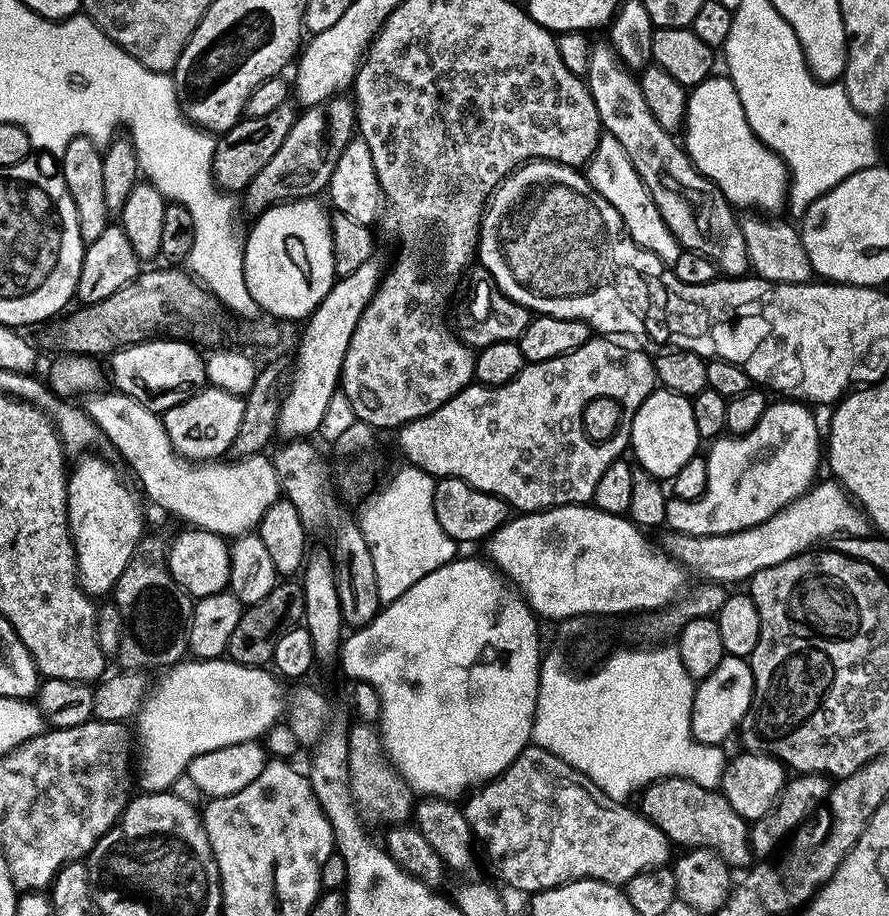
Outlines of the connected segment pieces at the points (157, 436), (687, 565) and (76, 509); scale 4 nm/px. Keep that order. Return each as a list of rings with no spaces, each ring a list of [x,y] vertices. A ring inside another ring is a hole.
[[[117,392],[106,393],[91,395],[87,399],[89,401],[84,404],[86,413],[98,425],[101,435],[106,440],[109,439],[111,444],[118,448],[121,456],[132,466],[147,496],[168,513],[190,523],[187,525],[199,531],[216,533],[227,540],[237,540],[257,531],[266,512],[282,498],[276,465],[267,455],[242,461],[193,464],[179,457],[173,450],[173,443],[170,442],[170,436],[166,433],[164,421],[157,413],[135,402],[129,396]]]
[[[829,481],[817,483],[803,498],[796,500],[774,518],[736,535],[688,536],[667,533],[662,544],[663,551],[694,576],[702,576],[700,578],[709,583],[733,586],[751,581],[762,570],[803,556],[822,540],[832,540],[842,535],[867,539],[872,532],[871,521],[837,481]]]
[[[90,454],[83,457],[68,483],[68,528],[76,548],[76,570],[85,594],[99,598],[115,593],[116,584],[126,574],[136,547],[146,535],[144,516],[131,490],[108,462]]]

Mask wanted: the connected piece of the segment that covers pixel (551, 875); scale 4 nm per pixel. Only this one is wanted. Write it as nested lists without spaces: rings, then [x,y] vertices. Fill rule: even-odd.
[[[528,747],[500,779],[476,795],[466,805],[466,815],[475,839],[488,847],[505,882],[520,892],[549,892],[574,880],[601,880],[607,884],[627,886],[644,873],[663,869],[669,863],[667,860],[673,859],[673,842],[654,822],[646,819],[643,811],[636,809],[635,812],[628,808],[632,806],[627,803],[610,798],[590,777],[574,770],[545,748]]]

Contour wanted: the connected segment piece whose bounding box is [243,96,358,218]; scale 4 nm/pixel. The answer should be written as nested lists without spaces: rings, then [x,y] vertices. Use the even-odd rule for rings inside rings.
[[[338,96],[326,105],[303,111],[296,119],[294,130],[274,154],[273,161],[244,193],[247,212],[258,218],[279,204],[323,195],[332,183],[336,161],[355,139],[357,130],[356,105],[349,97]]]

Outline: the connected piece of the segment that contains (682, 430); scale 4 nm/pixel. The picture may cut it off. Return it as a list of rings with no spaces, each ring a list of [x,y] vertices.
[[[657,390],[638,410],[632,423],[632,447],[636,452],[635,463],[645,468],[649,474],[661,482],[671,482],[676,479],[678,470],[686,466],[701,451],[702,441],[698,434],[698,426],[694,422],[694,406],[686,396],[673,392]]]

